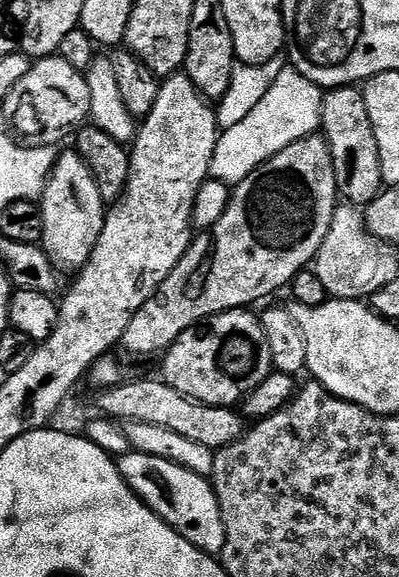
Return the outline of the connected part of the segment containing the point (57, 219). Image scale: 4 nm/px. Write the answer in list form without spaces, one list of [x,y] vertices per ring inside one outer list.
[[[77,152],[59,153],[55,157],[54,167],[40,199],[40,207],[43,216],[43,234],[40,245],[44,253],[49,256],[52,264],[59,272],[83,270],[88,264],[88,260],[92,256],[92,248],[96,248],[96,240],[104,228],[108,206],[101,198],[98,180],[93,171]]]

